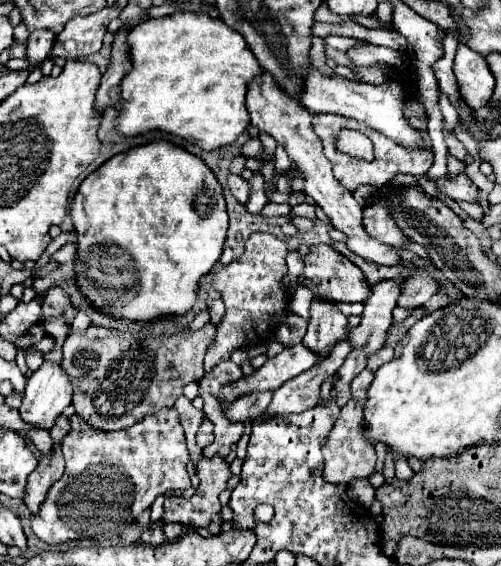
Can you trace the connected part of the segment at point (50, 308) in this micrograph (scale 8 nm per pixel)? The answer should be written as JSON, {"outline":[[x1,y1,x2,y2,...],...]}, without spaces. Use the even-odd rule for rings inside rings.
{"outline":[[51,287,43,293,43,303,41,303,41,319,39,323,45,323,49,319,63,319,67,325,73,323,73,317,75,317,75,309,71,307,69,299,65,297,63,289,59,287]]}

